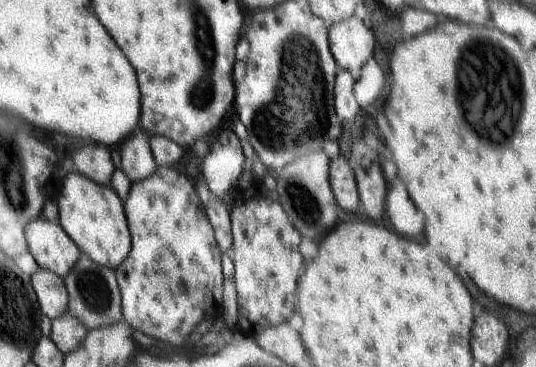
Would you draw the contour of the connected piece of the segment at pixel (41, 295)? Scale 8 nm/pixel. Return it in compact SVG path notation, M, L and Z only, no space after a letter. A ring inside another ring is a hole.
M40 268L30 279L40 309L47 318L55 320L68 312L69 296L60 276Z

